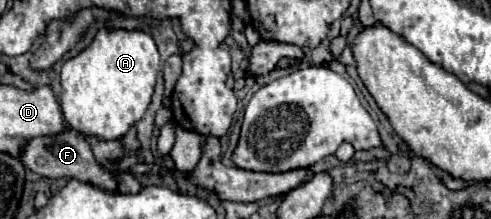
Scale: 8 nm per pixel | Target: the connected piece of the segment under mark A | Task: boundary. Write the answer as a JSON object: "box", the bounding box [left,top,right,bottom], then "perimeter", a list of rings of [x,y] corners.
{"box":[60,30,160,140],"perimeter":[[[100,30],[94,42],[62,66],[60,106],[68,124],[98,140],[122,138],[142,120],[160,70],[160,54],[152,36],[128,30]]]}

